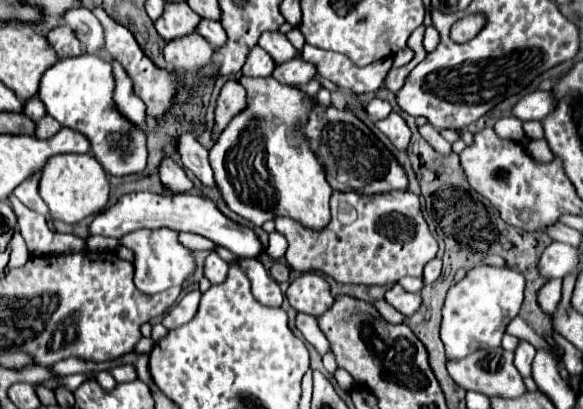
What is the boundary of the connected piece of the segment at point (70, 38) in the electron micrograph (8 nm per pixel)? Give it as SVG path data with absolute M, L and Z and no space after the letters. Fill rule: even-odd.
M56 26L46 34L46 38L50 38L50 44L54 46L58 58L70 58L82 54L82 46L76 34L68 26Z

